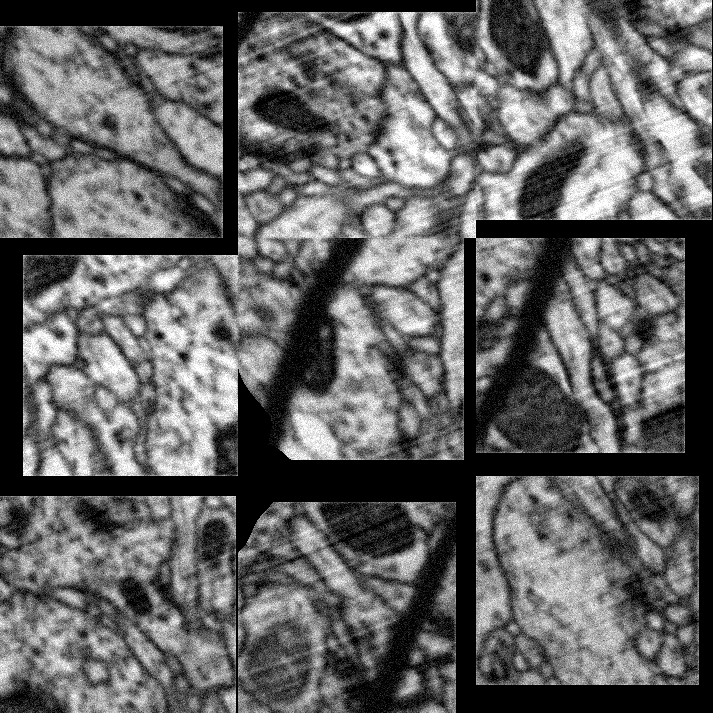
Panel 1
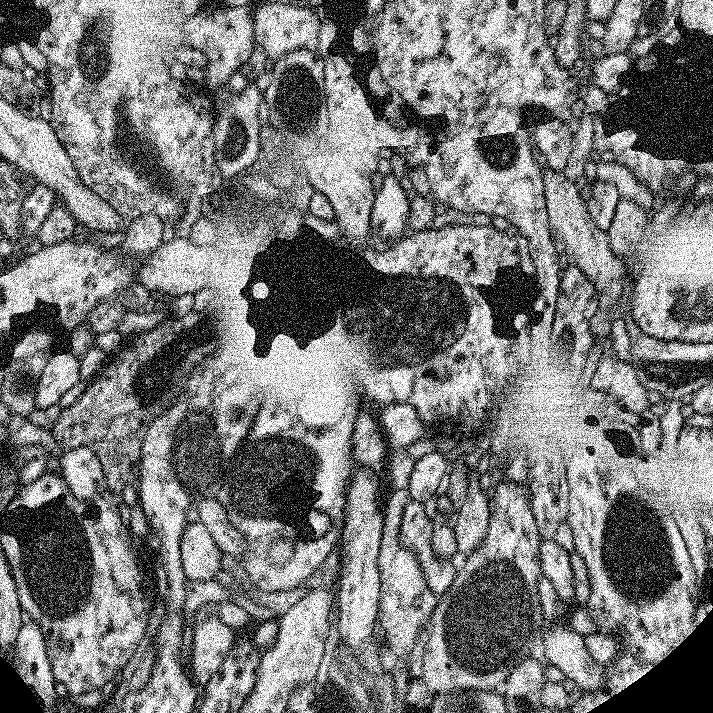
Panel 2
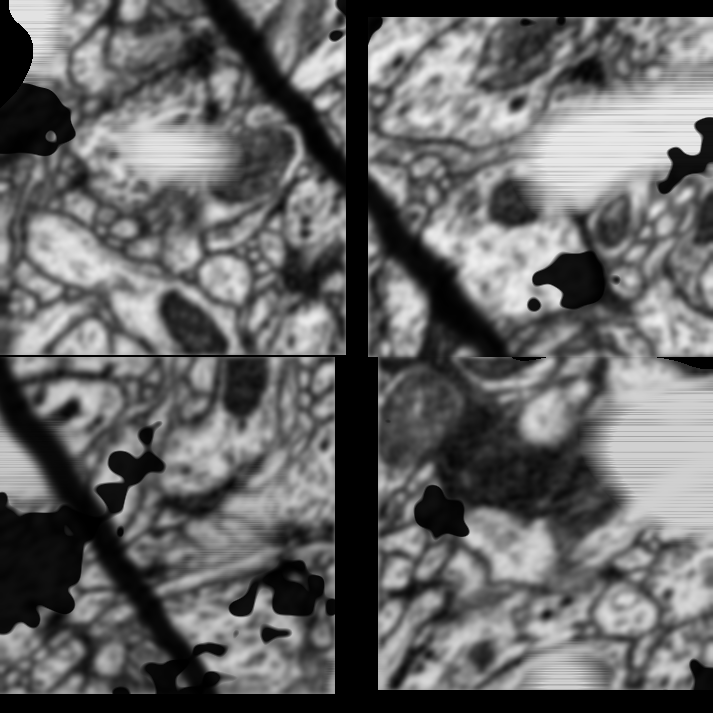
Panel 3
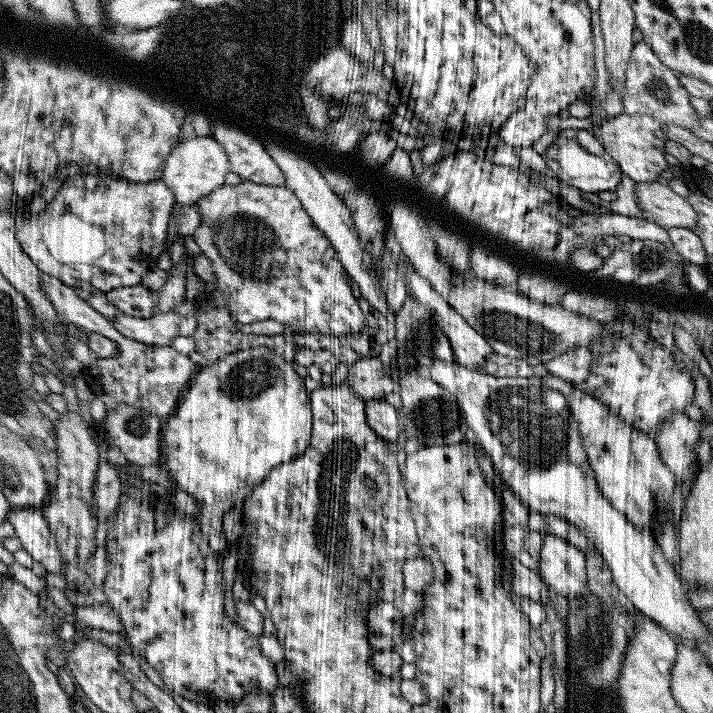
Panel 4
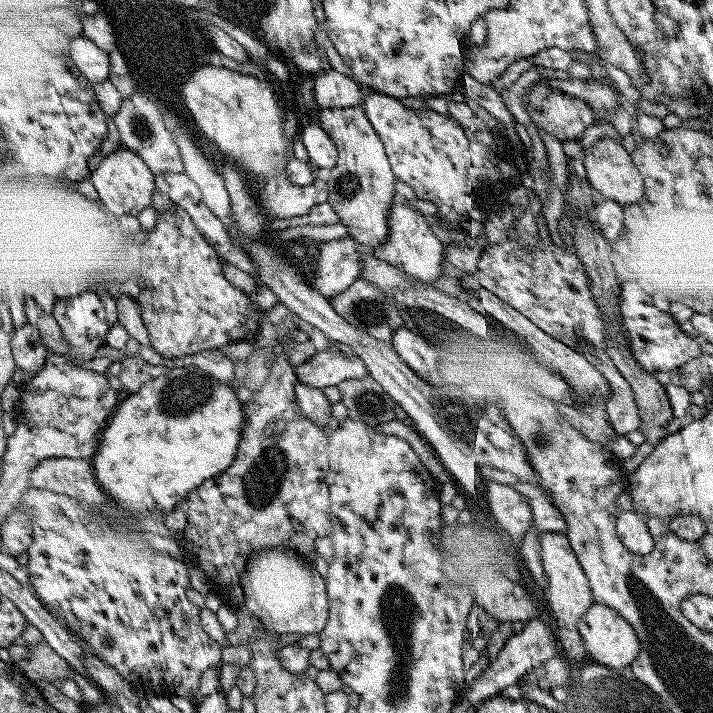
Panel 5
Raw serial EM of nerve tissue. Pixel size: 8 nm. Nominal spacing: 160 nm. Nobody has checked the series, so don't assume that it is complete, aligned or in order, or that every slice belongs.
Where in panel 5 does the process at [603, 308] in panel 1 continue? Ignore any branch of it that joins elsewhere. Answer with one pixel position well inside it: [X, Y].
[333, 90]

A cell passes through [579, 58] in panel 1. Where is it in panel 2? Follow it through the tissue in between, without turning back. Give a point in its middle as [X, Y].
[340, 167]

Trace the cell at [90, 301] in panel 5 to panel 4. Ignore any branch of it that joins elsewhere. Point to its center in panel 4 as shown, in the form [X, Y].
[138, 302]

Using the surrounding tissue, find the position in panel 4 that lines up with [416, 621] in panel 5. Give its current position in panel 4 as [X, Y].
[494, 647]

